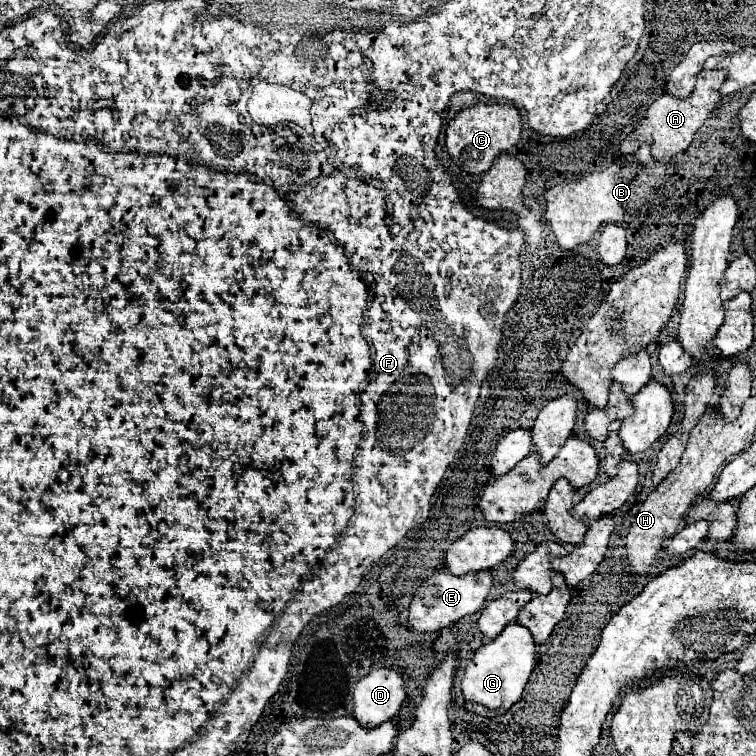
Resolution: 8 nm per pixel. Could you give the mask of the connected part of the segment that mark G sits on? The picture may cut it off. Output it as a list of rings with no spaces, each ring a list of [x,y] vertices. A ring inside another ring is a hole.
[[[516,622],[508,624],[498,638],[494,638],[486,646],[480,646],[480,652],[476,652],[468,662],[462,678],[464,708],[470,714],[484,718],[494,718],[496,714],[508,712],[510,706],[520,700],[534,666],[536,666],[536,644],[530,632]]]

